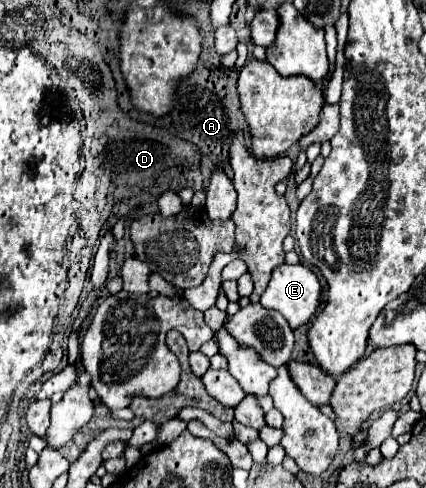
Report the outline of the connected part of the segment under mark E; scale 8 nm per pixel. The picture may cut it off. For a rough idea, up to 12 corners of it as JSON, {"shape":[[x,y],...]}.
{"shape":[[302,263],[274,269],[260,303],[298,329],[320,309],[322,285]]}

